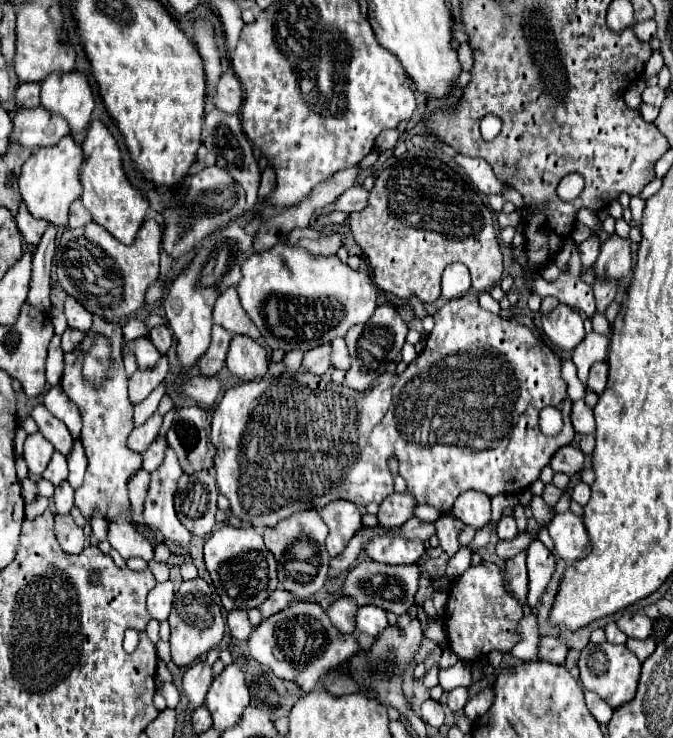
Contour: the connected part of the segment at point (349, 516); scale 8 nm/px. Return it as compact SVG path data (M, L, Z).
M331 501L321 509L321 519L329 527L329 535L325 547L331 557L339 555L351 537L363 527L361 513L351 501Z

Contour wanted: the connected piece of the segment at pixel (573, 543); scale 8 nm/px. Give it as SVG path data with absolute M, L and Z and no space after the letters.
M571 511L555 515L547 529L551 539L555 541L555 551L563 561L571 563L583 559L591 551L583 519L573 515Z

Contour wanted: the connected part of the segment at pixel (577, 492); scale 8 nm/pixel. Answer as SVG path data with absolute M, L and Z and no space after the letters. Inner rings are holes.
M579 481L579 483L575 485L571 497L573 497L573 501L577 501L579 505L587 505L587 501L589 501L589 487L587 487L583 481Z

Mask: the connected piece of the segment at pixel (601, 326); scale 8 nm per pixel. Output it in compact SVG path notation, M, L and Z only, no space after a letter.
M595 313L595 315L593 315L593 331L595 331L595 333L601 333L601 335L605 335L605 337L609 337L609 329L611 329L611 325L607 323L605 315Z

